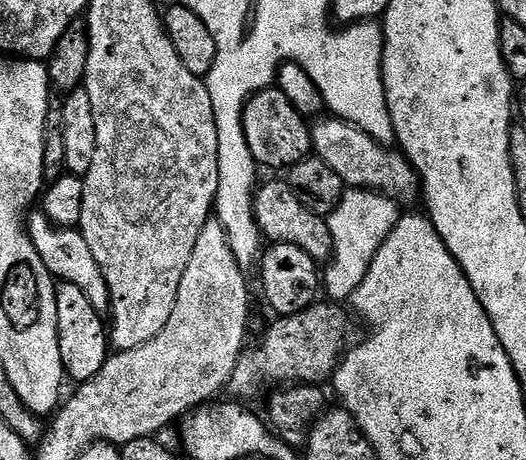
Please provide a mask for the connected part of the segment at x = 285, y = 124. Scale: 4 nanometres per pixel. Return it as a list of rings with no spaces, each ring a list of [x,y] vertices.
[[[277,88],[261,90],[252,95],[242,113],[242,123],[244,124],[244,140],[248,140],[248,149],[252,151],[252,156],[257,160],[259,167],[283,166],[289,168],[300,164],[305,158],[311,157],[314,145],[310,136],[311,123],[302,117],[296,108],[292,108],[288,96],[280,92]]]

